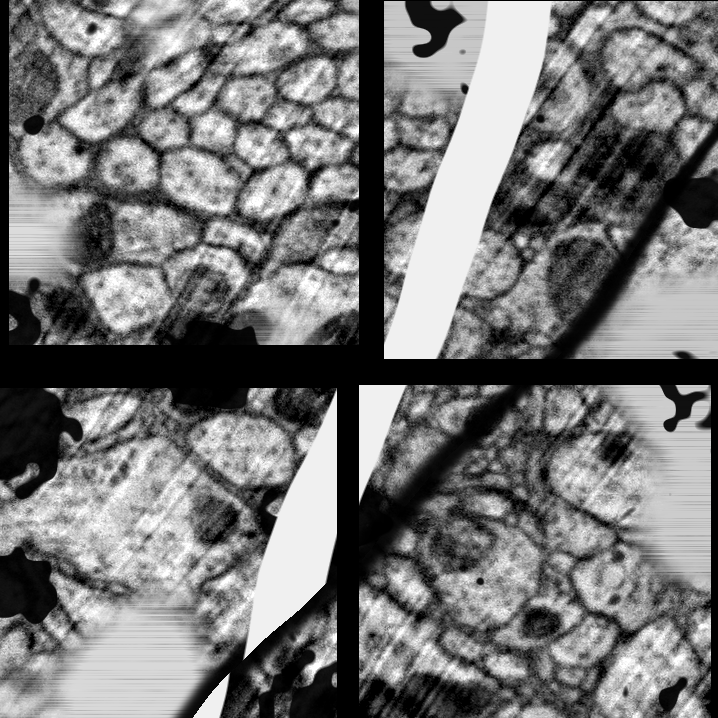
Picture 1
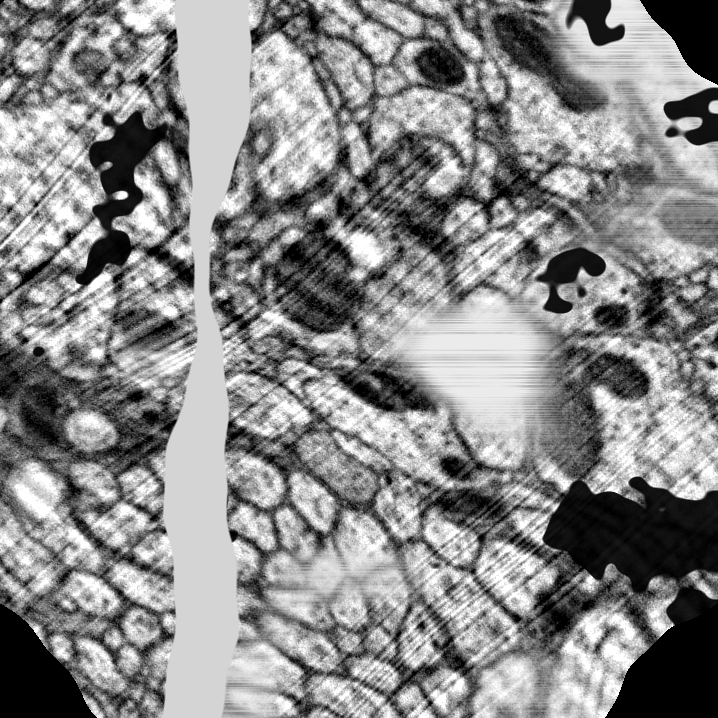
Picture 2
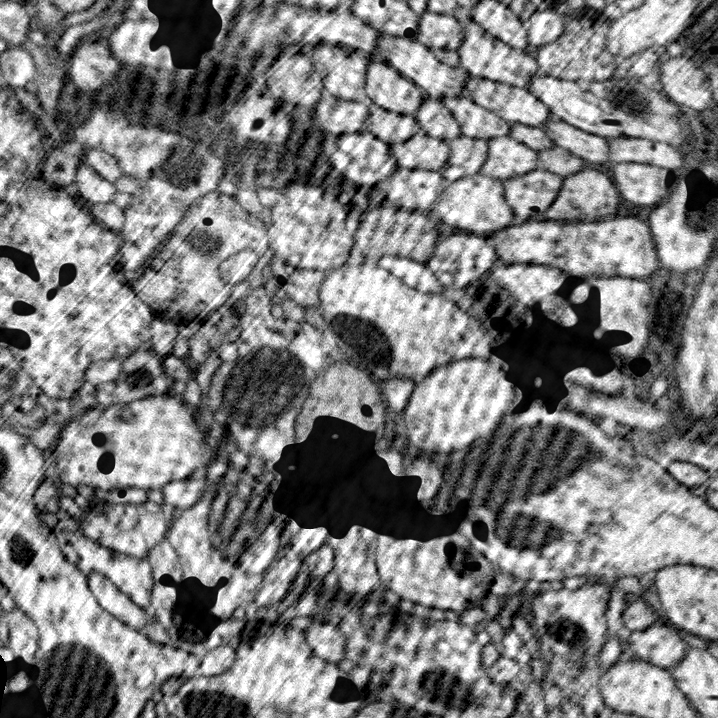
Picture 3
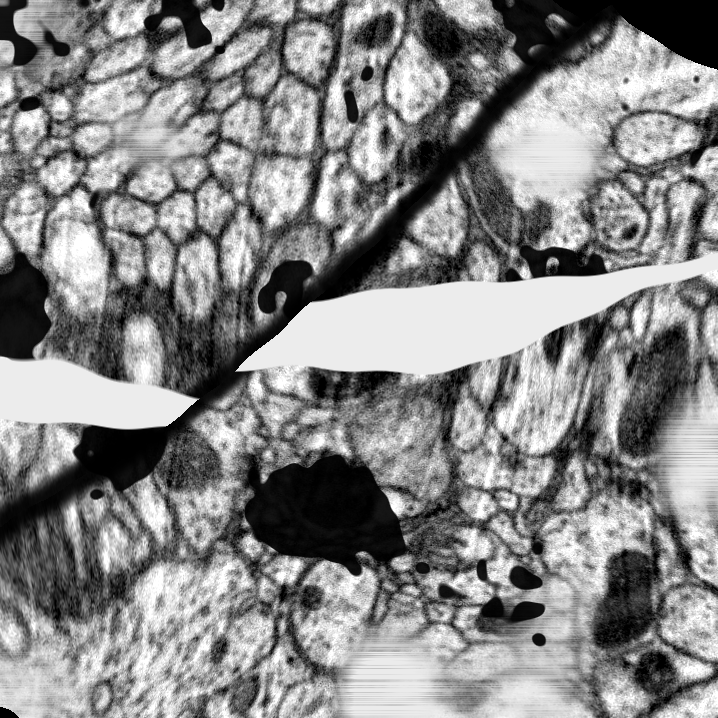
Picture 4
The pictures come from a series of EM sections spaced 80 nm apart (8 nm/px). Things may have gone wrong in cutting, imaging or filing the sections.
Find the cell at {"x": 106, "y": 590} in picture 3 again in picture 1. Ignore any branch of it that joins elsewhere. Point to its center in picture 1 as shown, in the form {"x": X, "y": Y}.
{"x": 583, "y": 647}

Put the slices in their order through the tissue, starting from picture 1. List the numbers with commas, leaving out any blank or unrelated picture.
1, 4, 2, 3

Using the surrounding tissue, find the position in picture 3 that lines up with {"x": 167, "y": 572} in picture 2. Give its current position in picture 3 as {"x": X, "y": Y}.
{"x": 409, "y": 84}

